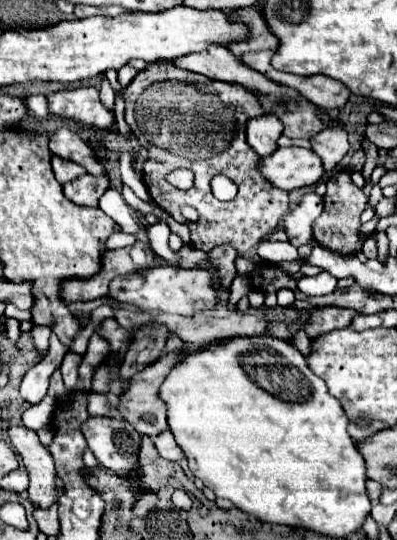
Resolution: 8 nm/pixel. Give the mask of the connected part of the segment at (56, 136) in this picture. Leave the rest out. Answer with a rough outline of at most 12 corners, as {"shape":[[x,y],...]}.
{"shape":[[69,129],[49,137],[51,153],[107,175],[95,151]]}

